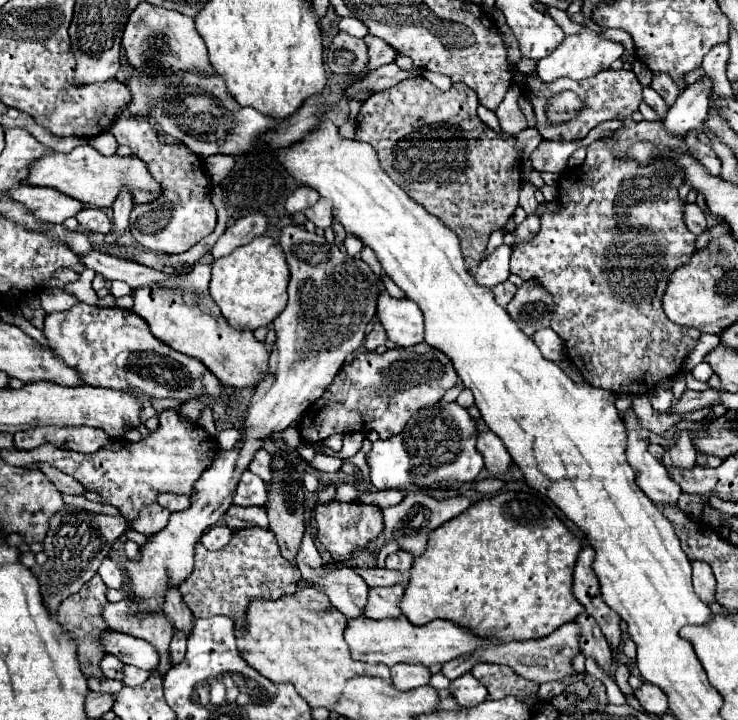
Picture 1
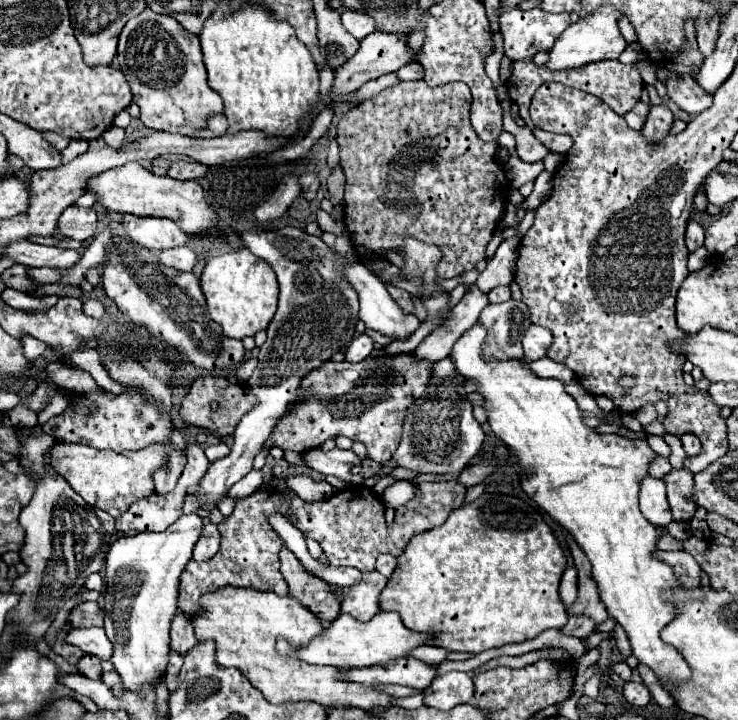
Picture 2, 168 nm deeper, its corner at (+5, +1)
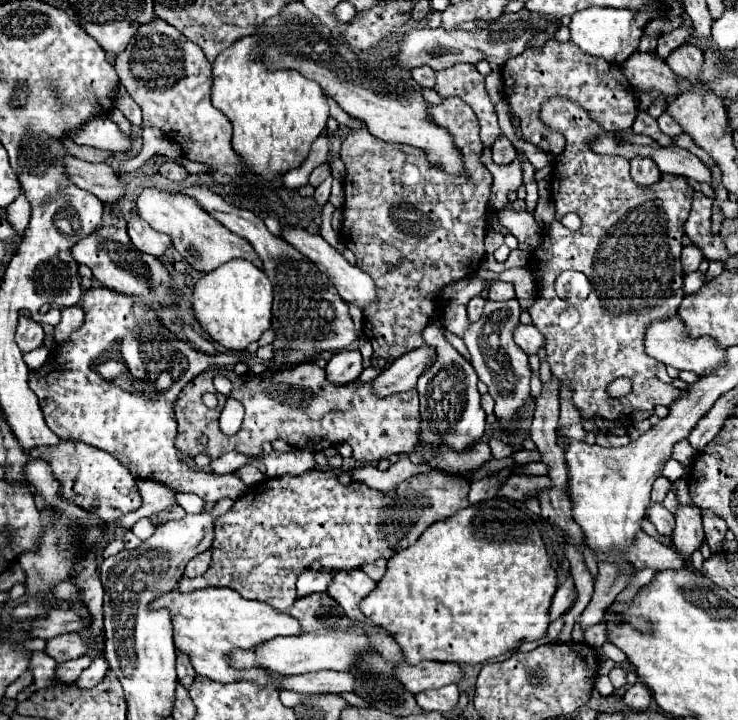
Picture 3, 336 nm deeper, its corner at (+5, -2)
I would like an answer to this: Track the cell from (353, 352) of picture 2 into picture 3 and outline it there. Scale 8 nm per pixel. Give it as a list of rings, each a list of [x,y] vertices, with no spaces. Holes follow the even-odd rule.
[[[341,350],[329,360],[325,370],[327,370],[331,382],[337,382],[337,386],[343,382],[353,382],[363,372],[361,352],[359,350]]]

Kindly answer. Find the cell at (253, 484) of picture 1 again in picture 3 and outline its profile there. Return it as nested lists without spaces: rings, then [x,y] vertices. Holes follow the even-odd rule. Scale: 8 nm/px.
[[[307,568],[297,578],[297,596],[307,596],[313,592],[325,592],[331,580],[333,580],[333,572]]]

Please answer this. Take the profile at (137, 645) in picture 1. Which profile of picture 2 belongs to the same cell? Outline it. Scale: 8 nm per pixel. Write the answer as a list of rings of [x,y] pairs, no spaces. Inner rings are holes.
[[[91,627],[91,629],[71,629],[65,635],[65,643],[79,647],[83,653],[95,655],[101,661],[107,661],[113,655],[113,645],[109,643],[105,631],[99,629],[99,627]]]

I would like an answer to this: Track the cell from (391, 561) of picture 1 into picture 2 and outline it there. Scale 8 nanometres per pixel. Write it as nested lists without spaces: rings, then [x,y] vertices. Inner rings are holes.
[[[379,555],[377,563],[375,563],[375,571],[379,571],[385,577],[391,577],[395,565],[397,565],[397,557],[393,557],[393,555]]]

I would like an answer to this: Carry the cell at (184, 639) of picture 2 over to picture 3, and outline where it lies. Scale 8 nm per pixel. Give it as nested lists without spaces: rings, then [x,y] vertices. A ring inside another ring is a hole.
[[[177,650],[177,676],[179,676],[179,682],[189,688],[193,678],[195,678],[195,670],[191,666],[191,660],[189,660],[189,654]]]

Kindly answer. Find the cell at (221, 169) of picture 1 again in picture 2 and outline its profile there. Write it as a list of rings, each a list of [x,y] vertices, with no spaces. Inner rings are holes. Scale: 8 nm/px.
[[[175,159],[169,169],[167,175],[173,179],[201,179],[205,175],[207,167],[193,161],[193,159]]]

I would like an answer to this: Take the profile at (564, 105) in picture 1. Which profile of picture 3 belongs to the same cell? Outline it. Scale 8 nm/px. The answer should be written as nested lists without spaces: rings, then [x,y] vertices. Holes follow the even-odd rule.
[[[565,96],[547,98],[541,106],[539,118],[547,128],[561,132],[567,146],[553,160],[551,198],[555,204],[555,220],[547,226],[543,240],[533,250],[529,262],[537,282],[537,296],[529,308],[529,314],[533,324],[547,338],[545,354],[553,376],[571,382],[573,402],[581,410],[581,416],[601,416],[605,420],[619,420],[623,426],[633,426],[635,422],[649,418],[657,404],[669,408],[675,400],[685,396],[683,390],[663,384],[657,378],[659,362],[645,354],[645,332],[651,322],[673,318],[683,300],[681,240],[685,234],[685,220],[691,212],[693,188],[685,176],[675,174],[661,174],[661,178],[651,186],[637,184],[629,174],[629,160],[625,156],[597,154],[591,150],[591,140],[603,136],[605,130],[589,116],[585,108]],[[569,212],[575,212],[581,218],[581,228],[577,232],[571,232],[561,224],[561,218]],[[565,270],[579,270],[591,282],[591,294],[581,304],[571,306],[555,294],[555,278]],[[619,376],[633,380],[633,392],[625,398],[609,398],[605,386]]]

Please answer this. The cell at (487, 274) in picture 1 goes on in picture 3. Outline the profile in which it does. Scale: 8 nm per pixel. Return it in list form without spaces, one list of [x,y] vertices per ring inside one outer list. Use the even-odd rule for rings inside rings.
[[[429,344],[415,348],[403,356],[397,358],[397,362],[391,364],[391,368],[385,368],[377,378],[375,378],[375,388],[379,396],[389,396],[397,392],[405,392],[415,388],[417,378],[421,372],[433,362],[437,350]]]

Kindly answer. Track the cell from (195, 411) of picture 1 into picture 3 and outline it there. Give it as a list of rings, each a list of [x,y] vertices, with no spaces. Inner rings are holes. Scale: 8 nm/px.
[[[305,362],[305,366],[295,366],[285,374],[269,374],[263,372],[259,376],[243,374],[237,376],[231,370],[233,390],[229,396],[223,396],[213,386],[213,370],[201,372],[195,376],[177,396],[175,402],[175,418],[179,424],[177,432],[177,448],[187,456],[197,456],[201,450],[199,438],[201,434],[209,438],[205,452],[211,460],[219,458],[225,452],[241,452],[241,454],[261,454],[265,442],[285,440],[293,448],[305,448],[313,452],[323,452],[331,446],[339,446],[347,442],[353,448],[353,458],[359,462],[379,462],[389,458],[391,454],[411,452],[417,444],[417,426],[419,426],[419,394],[417,388],[391,394],[379,398],[373,392],[373,382],[361,384],[359,380],[335,386],[329,382],[325,368],[319,368],[315,362]],[[205,392],[213,392],[219,398],[219,406],[209,410],[207,406],[199,406],[201,396]],[[227,398],[235,398],[245,406],[245,420],[241,430],[235,436],[225,436],[219,430],[219,414],[225,406]]]

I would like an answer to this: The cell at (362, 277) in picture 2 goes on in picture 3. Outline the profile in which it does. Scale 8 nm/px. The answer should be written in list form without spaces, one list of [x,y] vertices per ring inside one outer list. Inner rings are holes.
[[[287,228],[281,236],[287,238],[289,244],[297,246],[297,250],[301,250],[323,274],[327,274],[329,280],[335,284],[337,292],[341,294],[341,298],[345,298],[345,302],[349,302],[351,306],[357,306],[357,308],[365,310],[365,308],[369,308],[369,306],[377,300],[377,286],[375,286],[373,278],[371,278],[367,272],[359,270],[359,266],[349,264],[349,262],[347,262],[333,246],[329,246],[319,234],[317,234],[317,236],[311,236],[311,234],[307,234],[305,230],[301,230],[301,228]]]

